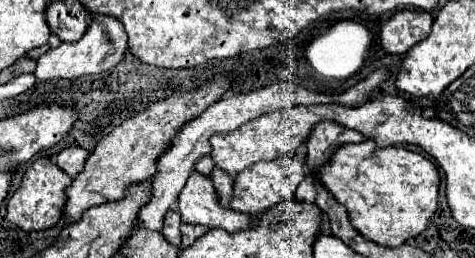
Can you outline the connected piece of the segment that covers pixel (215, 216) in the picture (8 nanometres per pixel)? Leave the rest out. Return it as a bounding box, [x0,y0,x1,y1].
[178,172,258,232]

